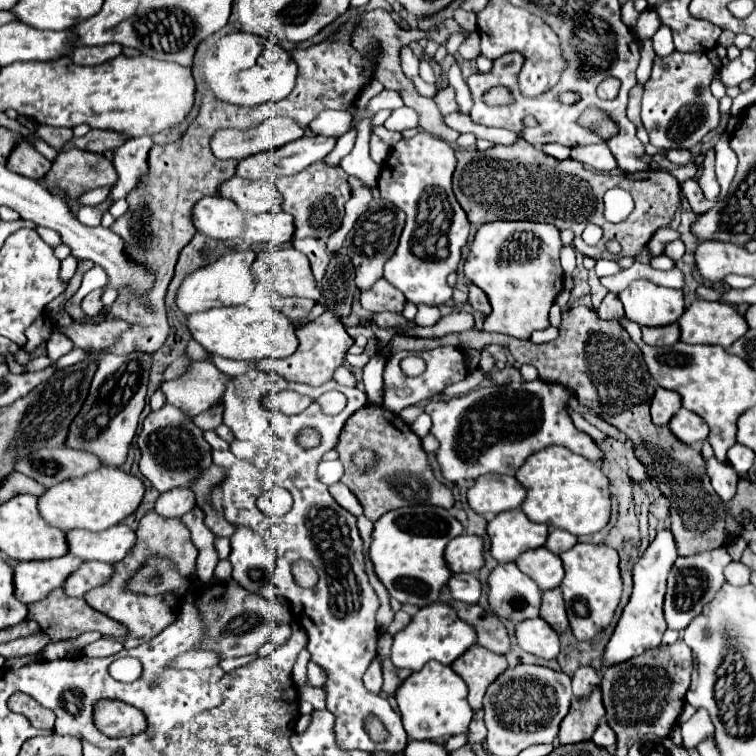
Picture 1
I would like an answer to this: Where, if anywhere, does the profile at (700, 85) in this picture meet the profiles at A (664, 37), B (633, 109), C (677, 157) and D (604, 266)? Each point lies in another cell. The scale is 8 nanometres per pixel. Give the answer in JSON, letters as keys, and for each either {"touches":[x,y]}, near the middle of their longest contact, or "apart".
{"A":{"touches":[665,55]},"B":{"touches":[640,104]},"C":{"touches":[677,148]},"D":"apart"}

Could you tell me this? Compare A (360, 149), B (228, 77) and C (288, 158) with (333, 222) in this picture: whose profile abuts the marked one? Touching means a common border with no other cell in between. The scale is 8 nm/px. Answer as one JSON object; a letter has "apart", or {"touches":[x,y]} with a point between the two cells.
{"A":{"touches":[343,170]},"B":"apart","C":{"touches":[299,171]}}

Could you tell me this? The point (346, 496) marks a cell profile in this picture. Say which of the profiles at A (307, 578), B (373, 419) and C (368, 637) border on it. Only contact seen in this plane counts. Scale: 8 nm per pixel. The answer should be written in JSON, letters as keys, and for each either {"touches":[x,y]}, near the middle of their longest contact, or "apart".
{"A":"apart","B":{"touches":[354,495]},"C":{"touches":[338,503]}}

